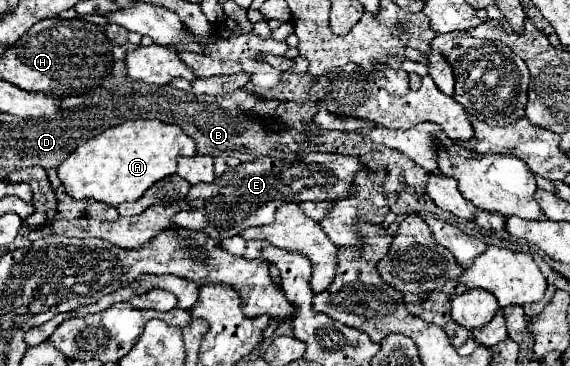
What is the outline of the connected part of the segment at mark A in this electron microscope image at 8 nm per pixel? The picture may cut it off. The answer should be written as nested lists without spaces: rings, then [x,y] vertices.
[[[135,120],[105,130],[97,138],[81,144],[57,168],[65,192],[75,198],[93,198],[109,206],[139,200],[155,182],[175,174],[179,156],[195,156],[195,140],[179,126],[159,120]]]

